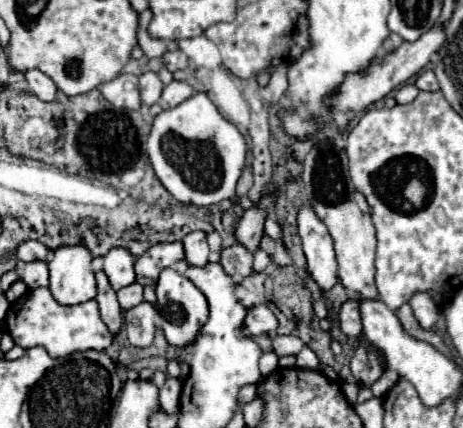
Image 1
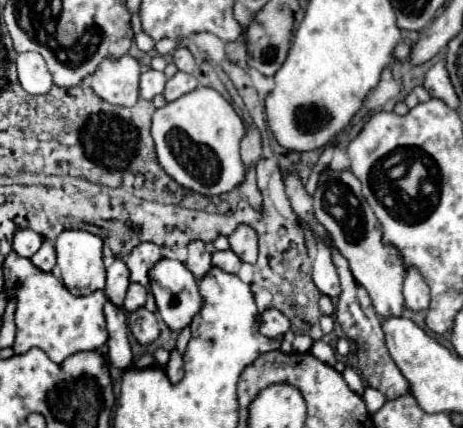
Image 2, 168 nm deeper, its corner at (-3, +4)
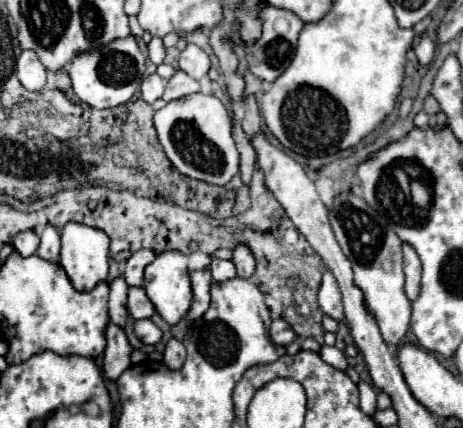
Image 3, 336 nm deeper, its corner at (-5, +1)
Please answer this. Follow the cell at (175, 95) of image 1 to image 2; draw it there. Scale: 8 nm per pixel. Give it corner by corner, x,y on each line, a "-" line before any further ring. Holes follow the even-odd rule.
177,71
177,73
167,81
163,95
165,95
167,101
175,101
175,99
179,99
181,95
185,95
185,93
197,89
197,87
199,87
199,81
197,81
193,75
183,73
183,71

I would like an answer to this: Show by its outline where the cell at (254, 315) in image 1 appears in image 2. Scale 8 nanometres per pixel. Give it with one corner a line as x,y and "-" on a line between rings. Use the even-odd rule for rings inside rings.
267,309
261,313
261,319
259,319
259,331
269,337
269,339
275,339
275,337
281,337
289,331
291,323
289,319
277,311
277,309

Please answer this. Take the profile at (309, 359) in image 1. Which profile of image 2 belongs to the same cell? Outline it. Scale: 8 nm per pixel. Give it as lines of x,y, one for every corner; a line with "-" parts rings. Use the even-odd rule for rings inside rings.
315,341
315,343
311,345
311,353
313,353
317,359
321,359
323,363
327,363
327,365
335,365
335,351
333,351
331,345
327,345
327,343
323,343
323,341

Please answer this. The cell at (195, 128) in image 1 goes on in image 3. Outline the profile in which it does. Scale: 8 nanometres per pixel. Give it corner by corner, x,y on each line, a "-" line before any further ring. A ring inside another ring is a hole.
197,92
179,100
171,100
165,108
155,112
153,120
167,158
183,176
225,186
233,176
239,174
239,152
231,132
233,120
217,96

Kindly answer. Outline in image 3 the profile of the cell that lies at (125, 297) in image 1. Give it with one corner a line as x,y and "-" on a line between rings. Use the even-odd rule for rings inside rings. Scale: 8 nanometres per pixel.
129,288
127,310
135,320
139,320
139,318
151,318
151,314
155,312
155,306
151,304
143,288

